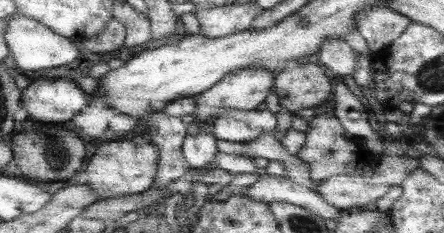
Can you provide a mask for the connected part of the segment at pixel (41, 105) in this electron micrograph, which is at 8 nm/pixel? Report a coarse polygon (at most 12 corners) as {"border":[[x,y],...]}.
{"border":[[35,80],[27,122],[67,122],[90,95],[77,81]]}

